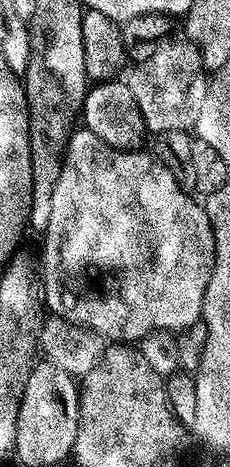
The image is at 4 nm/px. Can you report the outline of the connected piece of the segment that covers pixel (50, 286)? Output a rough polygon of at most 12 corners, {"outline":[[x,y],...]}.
{"outline":[[70,132],[54,317],[135,344],[200,321],[214,236],[142,149]]}

